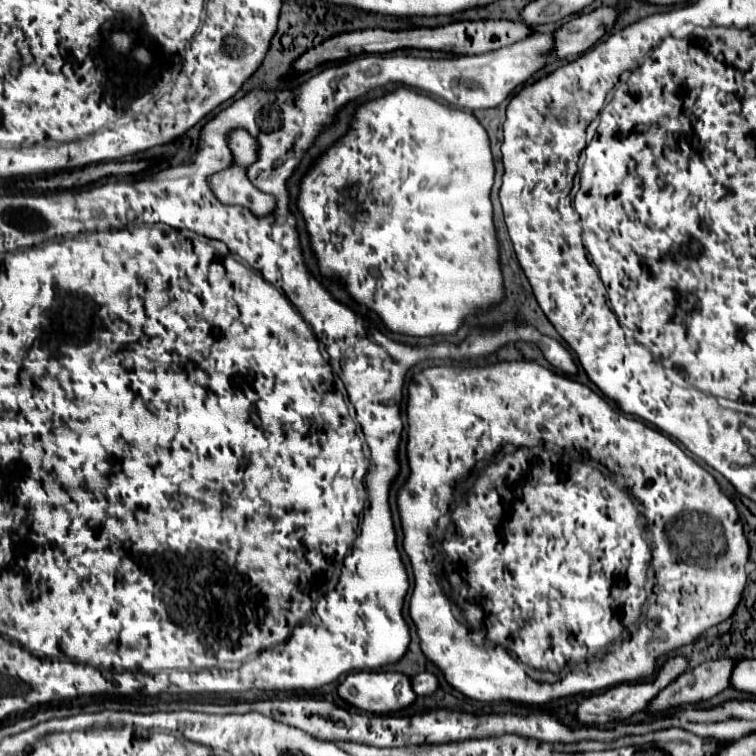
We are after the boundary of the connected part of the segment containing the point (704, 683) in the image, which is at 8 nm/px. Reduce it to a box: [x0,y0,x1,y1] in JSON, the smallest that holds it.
[651,658,735,712]

